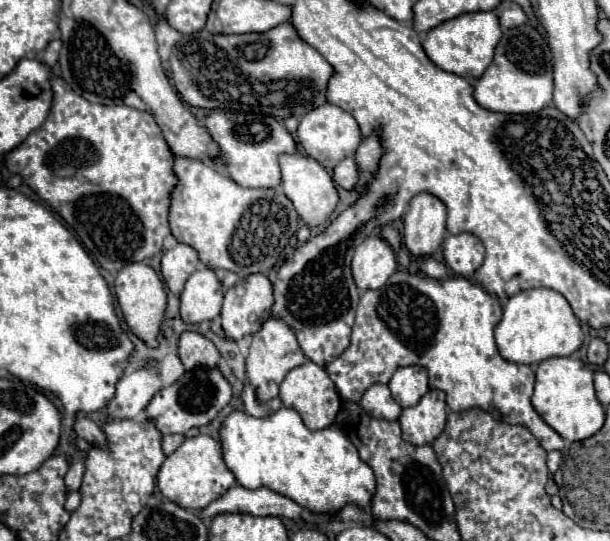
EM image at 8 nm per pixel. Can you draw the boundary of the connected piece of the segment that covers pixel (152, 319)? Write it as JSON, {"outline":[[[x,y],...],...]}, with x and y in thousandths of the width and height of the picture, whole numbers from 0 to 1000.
{"outline":[[[220,484],[220,488],[207,488],[187,521],[190,532],[190,551],[193,562],[203,577],[203,588],[210,595],[210,603],[216,606],[216,614],[233,625],[243,640],[256,640],[256,621],[262,610],[262,595],[269,588],[269,569],[272,569],[272,540],[266,529],[266,518],[259,514],[259,506],[252,503],[252,495],[246,495],[243,488],[233,484]]]}

